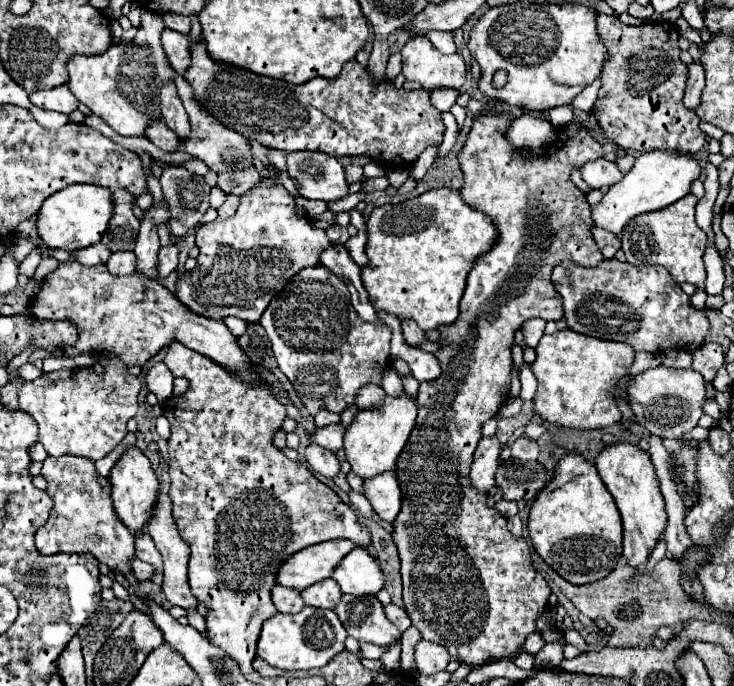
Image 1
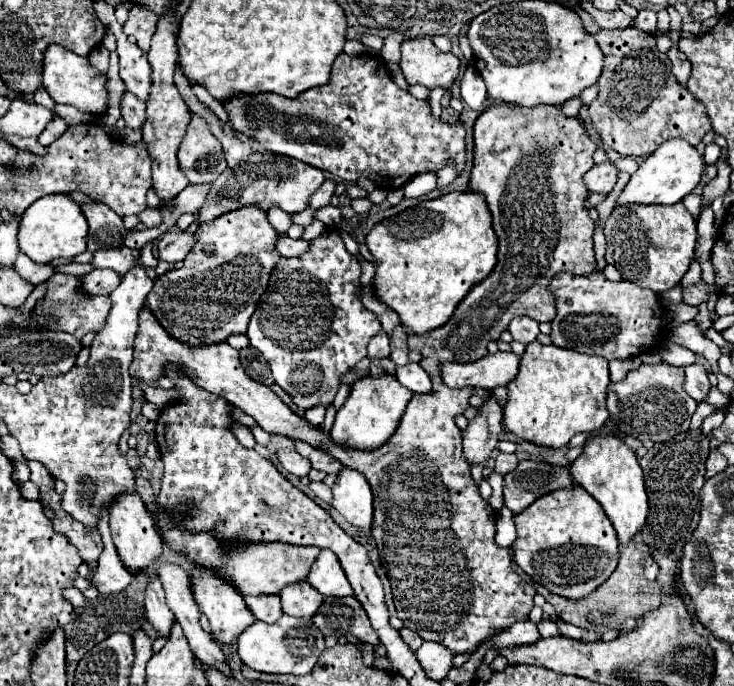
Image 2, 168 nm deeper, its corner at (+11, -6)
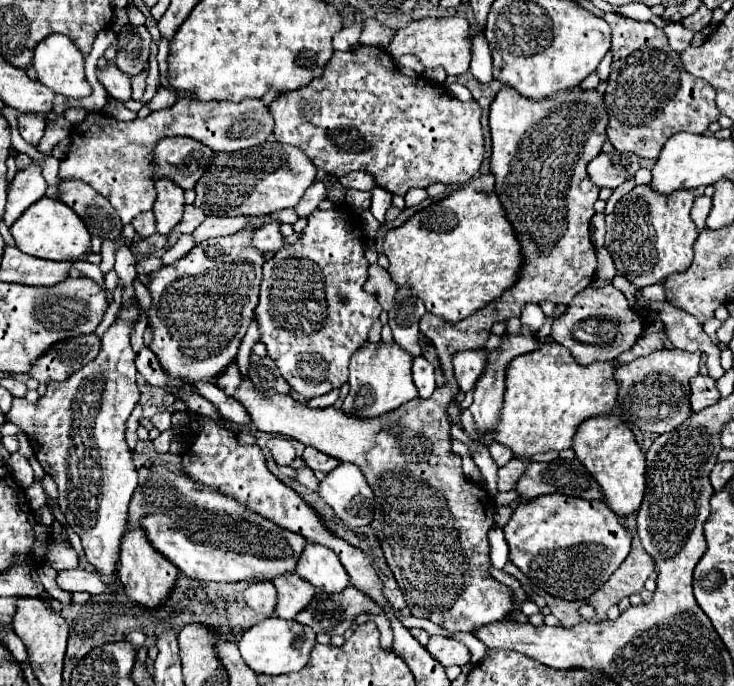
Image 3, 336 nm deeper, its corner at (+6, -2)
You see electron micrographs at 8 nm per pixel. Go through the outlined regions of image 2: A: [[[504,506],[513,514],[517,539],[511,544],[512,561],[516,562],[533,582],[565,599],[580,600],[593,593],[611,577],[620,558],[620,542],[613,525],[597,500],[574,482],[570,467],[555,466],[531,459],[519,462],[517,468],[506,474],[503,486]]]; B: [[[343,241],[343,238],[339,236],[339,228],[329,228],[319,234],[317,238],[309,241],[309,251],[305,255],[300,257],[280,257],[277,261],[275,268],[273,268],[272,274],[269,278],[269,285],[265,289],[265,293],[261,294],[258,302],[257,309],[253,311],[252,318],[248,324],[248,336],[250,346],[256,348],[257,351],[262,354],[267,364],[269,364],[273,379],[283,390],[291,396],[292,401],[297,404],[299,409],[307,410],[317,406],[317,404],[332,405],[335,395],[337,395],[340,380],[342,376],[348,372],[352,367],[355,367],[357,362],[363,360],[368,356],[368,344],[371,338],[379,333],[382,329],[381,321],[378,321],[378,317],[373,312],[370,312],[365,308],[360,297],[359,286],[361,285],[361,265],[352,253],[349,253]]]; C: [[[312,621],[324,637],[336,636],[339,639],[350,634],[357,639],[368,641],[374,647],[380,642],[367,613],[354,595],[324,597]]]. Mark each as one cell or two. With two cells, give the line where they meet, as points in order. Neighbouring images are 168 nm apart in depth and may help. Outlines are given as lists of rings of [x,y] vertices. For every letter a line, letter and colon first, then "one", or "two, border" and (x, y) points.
A: two, border (575, 483), (573, 487), (559, 488), (537, 497), (516, 515)
B: one
C: one

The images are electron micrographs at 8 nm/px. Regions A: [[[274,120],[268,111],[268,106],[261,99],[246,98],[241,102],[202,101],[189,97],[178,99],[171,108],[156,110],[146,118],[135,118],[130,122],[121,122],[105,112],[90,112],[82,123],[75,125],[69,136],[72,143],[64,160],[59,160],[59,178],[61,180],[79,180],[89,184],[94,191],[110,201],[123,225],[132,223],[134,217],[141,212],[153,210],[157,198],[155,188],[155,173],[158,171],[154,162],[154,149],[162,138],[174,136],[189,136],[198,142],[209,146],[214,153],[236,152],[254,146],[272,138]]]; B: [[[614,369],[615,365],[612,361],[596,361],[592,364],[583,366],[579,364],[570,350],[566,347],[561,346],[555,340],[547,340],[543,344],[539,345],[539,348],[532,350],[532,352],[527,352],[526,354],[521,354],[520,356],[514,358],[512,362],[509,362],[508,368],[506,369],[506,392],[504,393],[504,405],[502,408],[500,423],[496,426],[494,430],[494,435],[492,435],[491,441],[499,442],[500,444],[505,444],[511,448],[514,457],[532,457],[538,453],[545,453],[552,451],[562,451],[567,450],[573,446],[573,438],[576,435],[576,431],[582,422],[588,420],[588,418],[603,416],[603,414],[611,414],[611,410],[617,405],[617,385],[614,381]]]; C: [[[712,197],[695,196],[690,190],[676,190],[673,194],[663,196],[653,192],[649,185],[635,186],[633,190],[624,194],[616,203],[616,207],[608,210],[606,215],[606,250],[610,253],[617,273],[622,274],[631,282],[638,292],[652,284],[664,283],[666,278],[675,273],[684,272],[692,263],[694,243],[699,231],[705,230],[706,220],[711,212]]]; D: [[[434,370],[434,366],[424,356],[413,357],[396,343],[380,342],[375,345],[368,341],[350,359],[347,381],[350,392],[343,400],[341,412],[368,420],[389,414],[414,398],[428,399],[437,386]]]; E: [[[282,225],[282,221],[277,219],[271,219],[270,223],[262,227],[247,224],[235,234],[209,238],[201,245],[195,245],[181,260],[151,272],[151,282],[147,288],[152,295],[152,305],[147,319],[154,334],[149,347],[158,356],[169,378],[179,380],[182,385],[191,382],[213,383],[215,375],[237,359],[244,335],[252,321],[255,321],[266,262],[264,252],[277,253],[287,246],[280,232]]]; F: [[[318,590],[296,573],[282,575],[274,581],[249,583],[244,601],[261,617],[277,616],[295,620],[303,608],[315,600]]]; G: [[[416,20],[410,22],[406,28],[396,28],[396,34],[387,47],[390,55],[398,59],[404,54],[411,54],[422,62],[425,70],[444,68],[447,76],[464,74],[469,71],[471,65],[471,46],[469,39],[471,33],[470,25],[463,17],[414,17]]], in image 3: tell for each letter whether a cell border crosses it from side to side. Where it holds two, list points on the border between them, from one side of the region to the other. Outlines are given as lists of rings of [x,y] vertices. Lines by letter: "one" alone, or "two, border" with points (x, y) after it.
A: one
B: one
C: two, border (695, 196), (692, 200), (690, 216), (694, 225), (699, 230)
D: two, border (413, 357), (410, 372), (419, 396)
E: two, border (259, 227), (253, 234), (252, 243), (263, 252)
F: two, border (273, 581), (272, 583), (276, 591), (275, 612), (277, 614)
G: one

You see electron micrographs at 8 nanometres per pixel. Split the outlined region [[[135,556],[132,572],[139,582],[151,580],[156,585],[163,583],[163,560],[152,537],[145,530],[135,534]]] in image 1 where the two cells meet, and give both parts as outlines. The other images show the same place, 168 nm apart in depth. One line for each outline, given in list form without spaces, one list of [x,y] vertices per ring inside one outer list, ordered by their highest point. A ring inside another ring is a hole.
[[[145,530],[135,534],[135,556],[143,562],[149,562],[155,568],[152,582],[156,585],[163,583],[163,560],[160,551],[154,545],[152,537]]]
[[[138,557],[134,559],[131,567],[133,575],[135,575],[139,582],[152,580],[154,577],[155,568],[152,566],[152,564],[149,564],[149,562],[143,562],[143,560],[138,559]]]

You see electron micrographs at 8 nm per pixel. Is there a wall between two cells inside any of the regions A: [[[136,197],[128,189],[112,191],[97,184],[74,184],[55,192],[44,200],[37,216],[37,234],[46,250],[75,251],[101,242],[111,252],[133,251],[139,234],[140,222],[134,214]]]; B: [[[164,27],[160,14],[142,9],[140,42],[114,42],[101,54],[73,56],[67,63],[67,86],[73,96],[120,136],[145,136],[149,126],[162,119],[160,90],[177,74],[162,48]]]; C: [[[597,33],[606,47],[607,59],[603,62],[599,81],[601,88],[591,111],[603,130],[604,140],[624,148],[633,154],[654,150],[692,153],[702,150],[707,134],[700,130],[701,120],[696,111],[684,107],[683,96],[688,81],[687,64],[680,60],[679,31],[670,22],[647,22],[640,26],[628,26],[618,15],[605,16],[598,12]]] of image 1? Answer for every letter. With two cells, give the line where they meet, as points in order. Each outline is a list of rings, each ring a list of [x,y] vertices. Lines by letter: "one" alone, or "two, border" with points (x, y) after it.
A: two, border (113, 191), (112, 215), (100, 238), (101, 241)
B: one
C: one

